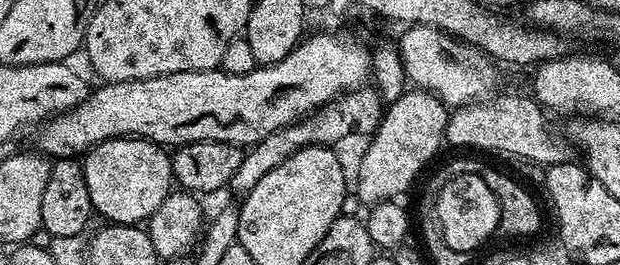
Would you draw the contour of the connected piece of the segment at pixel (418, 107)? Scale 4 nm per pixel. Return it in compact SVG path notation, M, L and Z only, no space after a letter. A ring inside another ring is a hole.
M407 89L398 100L389 104L358 167L357 202L373 205L402 197L398 195L404 194L413 185L414 178L433 161L434 154L444 147L450 116L451 112L431 91L421 89Z

